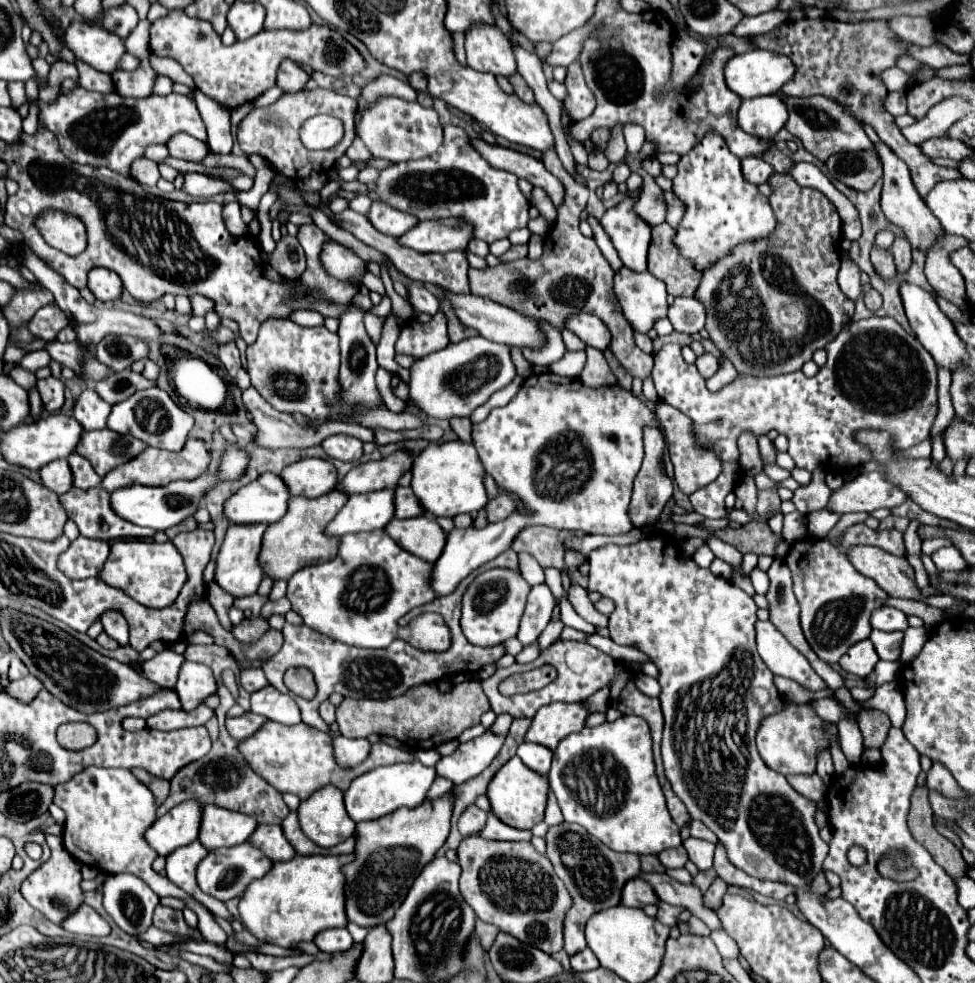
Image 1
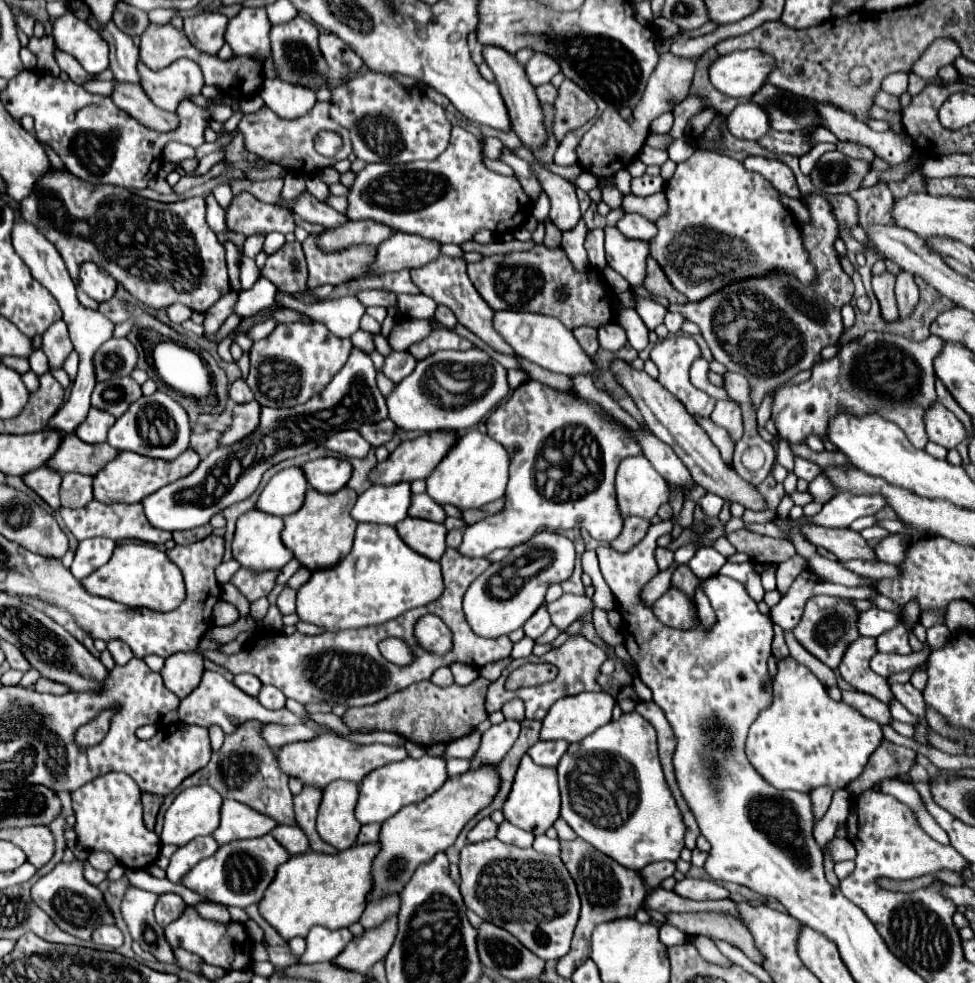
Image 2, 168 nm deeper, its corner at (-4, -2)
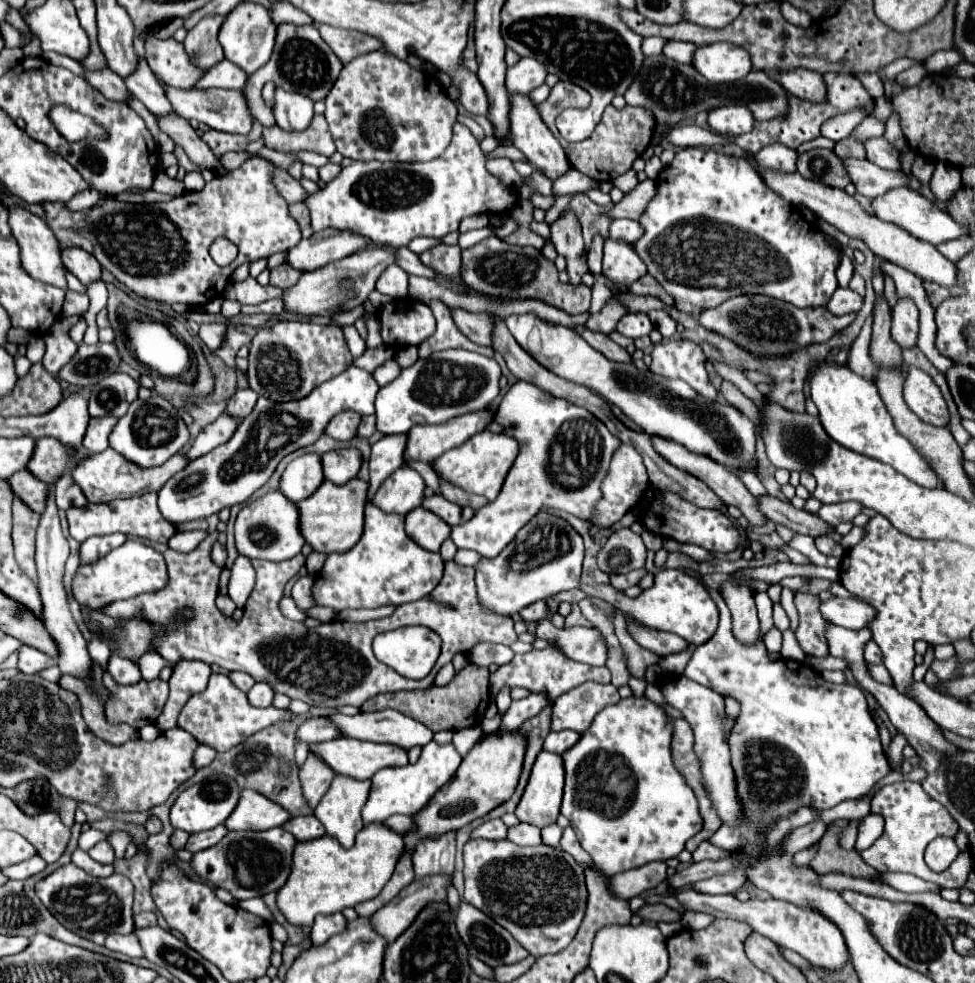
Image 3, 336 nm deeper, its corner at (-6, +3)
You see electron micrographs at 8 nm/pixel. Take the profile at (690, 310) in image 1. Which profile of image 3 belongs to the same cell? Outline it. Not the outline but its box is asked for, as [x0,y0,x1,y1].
[649,311,677,339]

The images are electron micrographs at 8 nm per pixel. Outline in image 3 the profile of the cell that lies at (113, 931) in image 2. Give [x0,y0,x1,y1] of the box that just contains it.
[105,933,143,957]

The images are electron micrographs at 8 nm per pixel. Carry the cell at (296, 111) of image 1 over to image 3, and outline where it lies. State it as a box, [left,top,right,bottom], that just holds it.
[263,115,337,157]

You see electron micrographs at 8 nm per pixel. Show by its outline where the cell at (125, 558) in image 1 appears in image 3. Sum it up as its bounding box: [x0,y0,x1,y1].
[73,541,167,609]

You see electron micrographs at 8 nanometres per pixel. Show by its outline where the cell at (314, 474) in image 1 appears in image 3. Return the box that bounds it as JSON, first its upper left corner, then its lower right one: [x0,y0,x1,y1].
[321,449,361,485]

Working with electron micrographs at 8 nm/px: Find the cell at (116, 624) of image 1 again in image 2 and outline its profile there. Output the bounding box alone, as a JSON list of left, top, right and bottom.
[107,640,133,666]

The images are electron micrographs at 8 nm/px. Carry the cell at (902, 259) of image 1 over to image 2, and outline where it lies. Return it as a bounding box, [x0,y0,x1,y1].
[895,272,919,320]

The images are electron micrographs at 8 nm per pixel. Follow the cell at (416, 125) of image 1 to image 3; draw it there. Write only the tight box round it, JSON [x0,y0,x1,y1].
[325,49,457,161]

